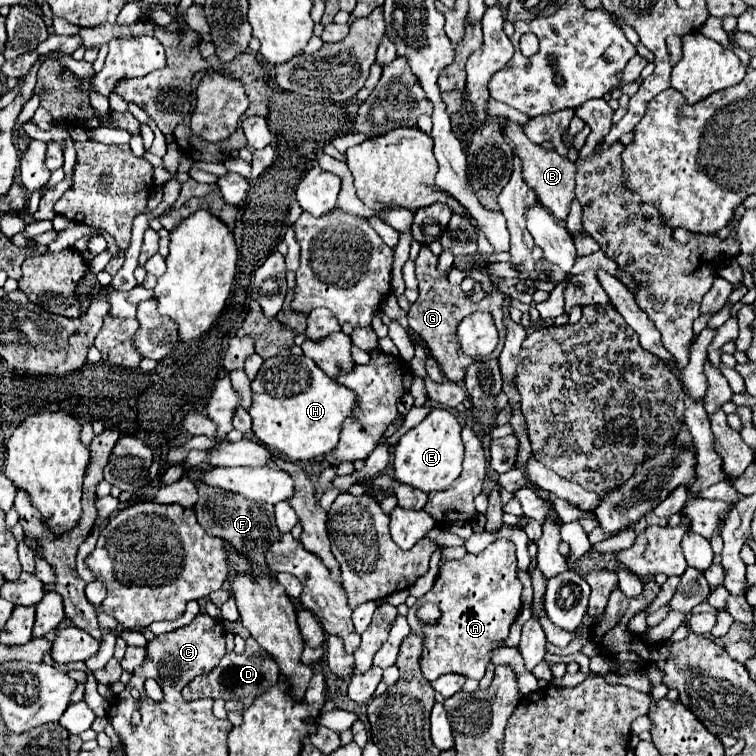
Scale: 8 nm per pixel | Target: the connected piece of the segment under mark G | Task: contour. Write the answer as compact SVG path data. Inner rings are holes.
M422 246L420 248L420 254L416 258L416 280L418 280L418 286L420 286L420 296L418 300L410 306L410 312L408 312L408 324L410 324L410 330L414 330L414 334L426 344L426 348L430 350L430 354L438 360L446 380L450 382L456 382L456 384L462 384L464 380L464 374L466 374L466 368L476 362L474 358L466 356L462 350L458 350L458 340L456 340L456 328L460 324L460 320L476 310L480 312L490 312L492 318L494 318L494 324L498 326L499 332L499 346L496 351L491 355L491 359L498 358L502 348L504 346L504 340L506 338L506 330L504 328L502 320L502 294L500 292L492 292L490 296L486 296L484 300L480 302L472 302L462 290L460 286L452 286L444 274L440 274L436 270L436 254L432 254L432 250L428 246Z

